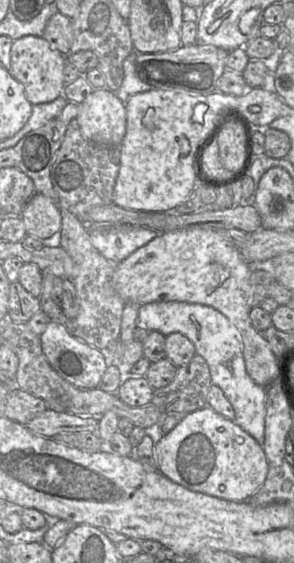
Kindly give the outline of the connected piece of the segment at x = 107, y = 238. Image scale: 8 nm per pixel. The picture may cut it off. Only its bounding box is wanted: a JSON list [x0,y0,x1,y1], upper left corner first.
[85,222,159,264]

